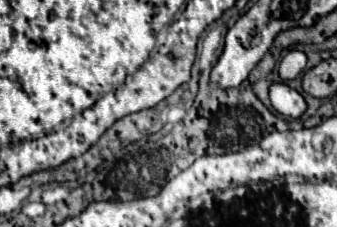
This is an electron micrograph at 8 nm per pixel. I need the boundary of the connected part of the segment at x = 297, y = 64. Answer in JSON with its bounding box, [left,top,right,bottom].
[278,51,306,81]

